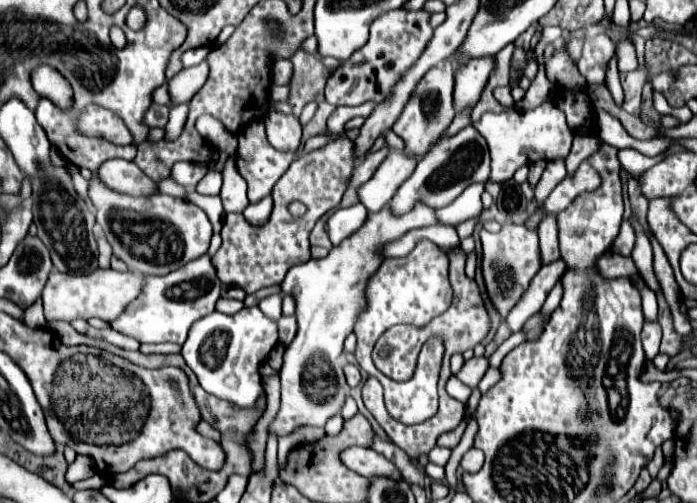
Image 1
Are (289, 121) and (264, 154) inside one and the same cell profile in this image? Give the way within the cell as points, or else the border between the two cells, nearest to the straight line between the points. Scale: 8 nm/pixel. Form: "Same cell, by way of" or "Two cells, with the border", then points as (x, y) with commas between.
Two cells, with the border (264, 121), (264, 132), (266, 132), (268, 144), (271, 144), (275, 149), (278, 149), (280, 152), (294, 153), (295, 155)

